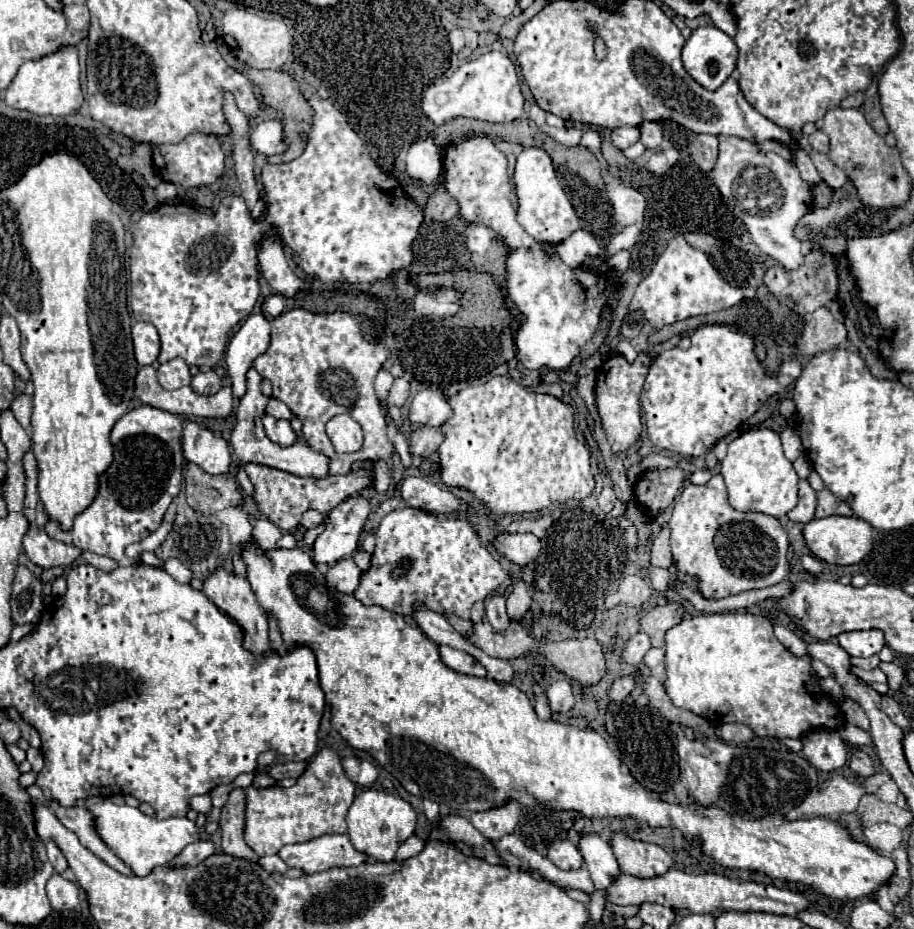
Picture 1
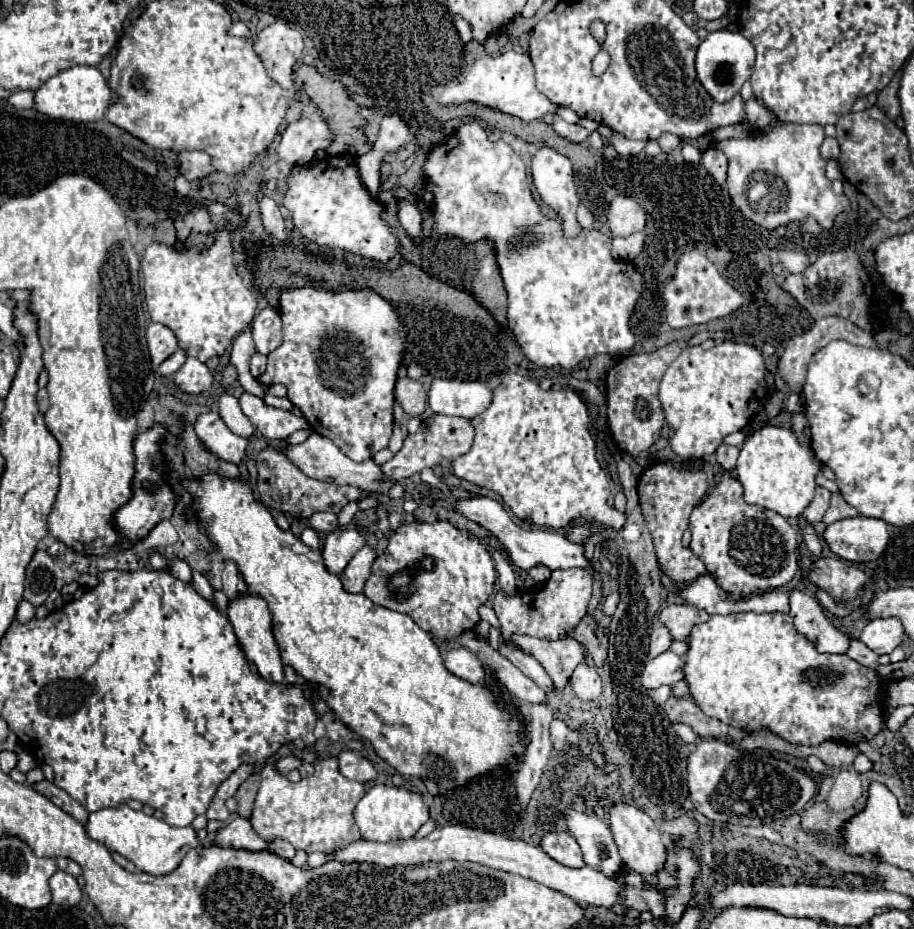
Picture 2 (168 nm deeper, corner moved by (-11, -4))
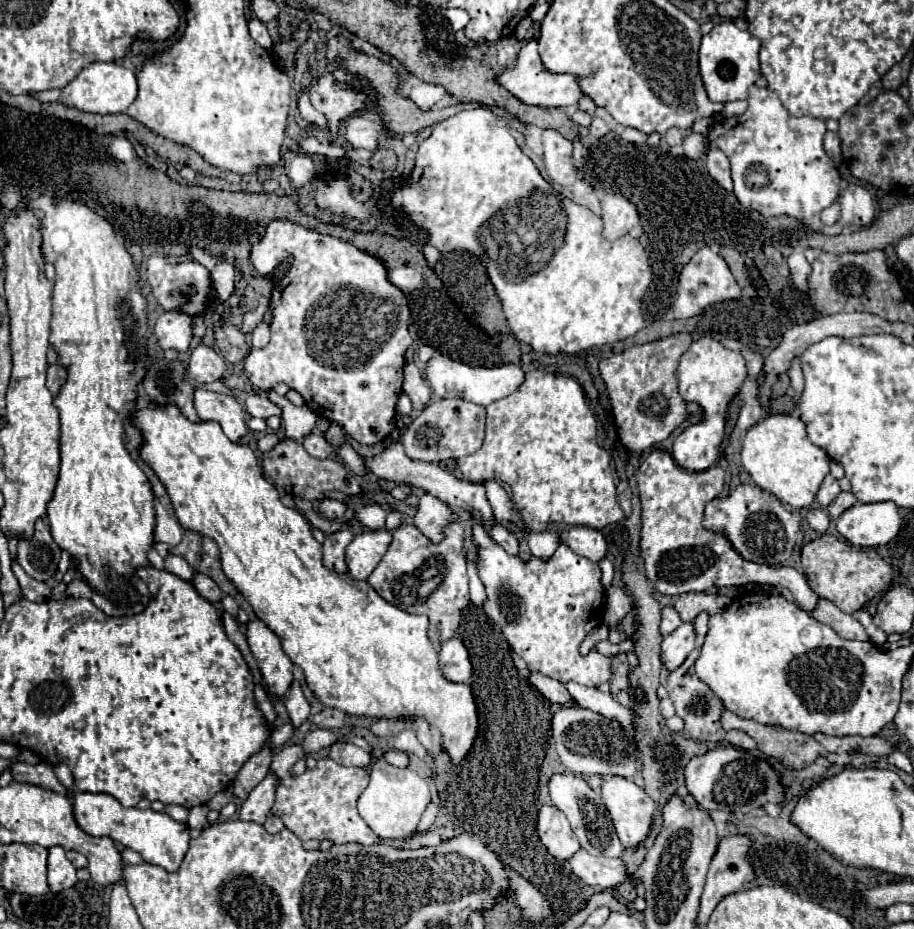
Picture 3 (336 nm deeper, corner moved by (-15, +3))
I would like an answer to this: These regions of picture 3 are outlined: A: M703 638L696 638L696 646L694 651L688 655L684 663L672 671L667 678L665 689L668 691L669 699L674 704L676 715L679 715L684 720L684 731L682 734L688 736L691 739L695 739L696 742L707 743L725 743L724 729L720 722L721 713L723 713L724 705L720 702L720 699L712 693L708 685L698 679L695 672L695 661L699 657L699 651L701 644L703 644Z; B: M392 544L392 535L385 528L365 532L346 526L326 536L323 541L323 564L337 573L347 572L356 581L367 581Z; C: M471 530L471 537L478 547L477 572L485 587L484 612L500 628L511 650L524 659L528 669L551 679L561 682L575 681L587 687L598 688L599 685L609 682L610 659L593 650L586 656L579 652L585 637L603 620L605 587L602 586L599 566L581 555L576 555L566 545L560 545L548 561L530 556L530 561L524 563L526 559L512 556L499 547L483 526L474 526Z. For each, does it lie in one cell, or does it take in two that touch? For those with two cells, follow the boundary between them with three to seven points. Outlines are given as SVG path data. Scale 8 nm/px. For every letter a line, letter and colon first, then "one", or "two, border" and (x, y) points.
A: one
B: two, border (356, 531), (344, 551), (347, 571)
C: one

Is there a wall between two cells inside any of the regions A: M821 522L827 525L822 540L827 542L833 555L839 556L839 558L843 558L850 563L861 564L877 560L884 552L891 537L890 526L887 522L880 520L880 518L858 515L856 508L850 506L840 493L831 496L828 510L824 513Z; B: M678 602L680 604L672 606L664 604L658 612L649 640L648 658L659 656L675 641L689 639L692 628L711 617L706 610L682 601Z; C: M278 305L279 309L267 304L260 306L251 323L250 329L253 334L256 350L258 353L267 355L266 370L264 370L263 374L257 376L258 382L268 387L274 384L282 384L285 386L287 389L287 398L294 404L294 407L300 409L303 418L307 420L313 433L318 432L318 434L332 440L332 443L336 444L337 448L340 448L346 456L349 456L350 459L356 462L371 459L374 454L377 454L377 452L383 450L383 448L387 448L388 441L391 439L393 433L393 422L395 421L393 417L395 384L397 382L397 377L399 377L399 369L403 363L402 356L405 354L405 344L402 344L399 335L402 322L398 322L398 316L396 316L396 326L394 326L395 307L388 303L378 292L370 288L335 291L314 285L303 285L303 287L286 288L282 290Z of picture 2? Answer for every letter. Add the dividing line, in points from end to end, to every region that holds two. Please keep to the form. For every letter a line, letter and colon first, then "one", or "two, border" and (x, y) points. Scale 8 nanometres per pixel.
A: two, border (859, 515), (837, 519), (827, 525)
B: two, border (657, 620), (667, 628), (674, 641)
C: two, border (279, 309), (282, 339), (267, 355)

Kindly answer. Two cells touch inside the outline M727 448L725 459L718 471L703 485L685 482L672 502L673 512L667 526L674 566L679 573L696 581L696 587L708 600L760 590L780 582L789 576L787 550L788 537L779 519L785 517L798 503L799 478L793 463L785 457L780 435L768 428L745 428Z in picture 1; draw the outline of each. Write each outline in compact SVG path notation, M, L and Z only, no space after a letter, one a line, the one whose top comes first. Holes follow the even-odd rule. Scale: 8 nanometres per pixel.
M745 428L727 448L725 459L719 463L718 471L725 481L728 504L738 512L760 512L775 516L777 519L785 517L798 503L799 478L793 469L793 463L785 457L780 435L768 428Z
M715 471L703 485L685 482L671 506L673 512L667 526L670 530L669 544L674 566L679 573L696 581L701 596L708 600L718 600L774 586L789 578L787 574L792 564L788 561L788 534L785 527L775 516L760 512L738 512L729 505L725 481L719 471Z

